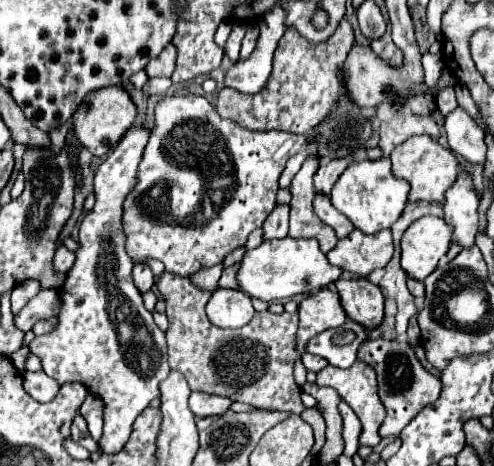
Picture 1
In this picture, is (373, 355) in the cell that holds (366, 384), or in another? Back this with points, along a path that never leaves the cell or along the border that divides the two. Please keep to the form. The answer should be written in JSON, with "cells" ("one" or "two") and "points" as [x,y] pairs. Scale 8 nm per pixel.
{"cells":"two","points":[[357,360],[368,363],[368,365],[375,369],[378,380],[378,395],[384,402],[387,411],[386,419],[384,419],[379,430],[383,438]]}

